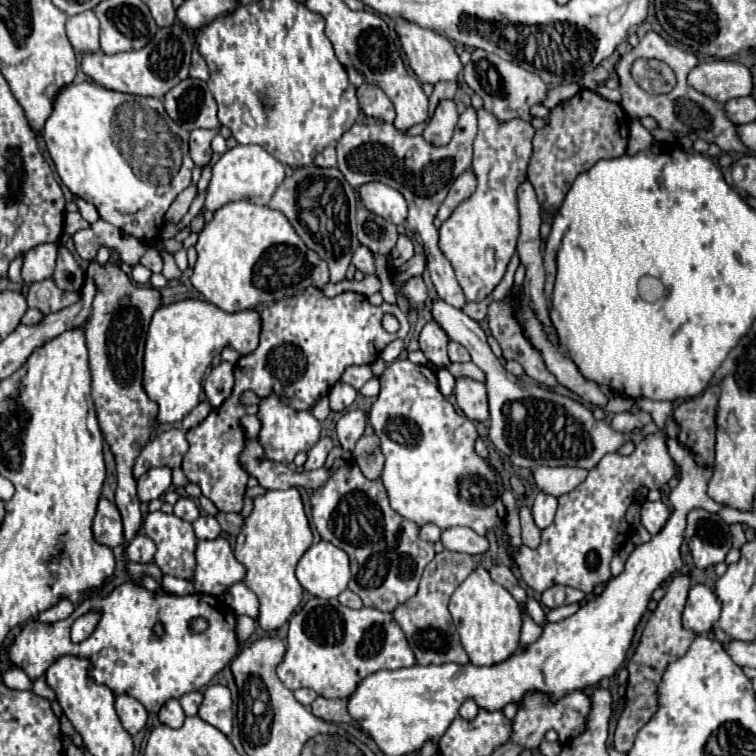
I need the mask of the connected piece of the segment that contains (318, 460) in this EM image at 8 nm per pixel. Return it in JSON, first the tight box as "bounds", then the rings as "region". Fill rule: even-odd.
{"bounds":[305,438,333,470],"region":[[[321,438],[309,452],[307,452],[307,462],[305,462],[305,470],[315,470],[315,468],[321,468],[327,460],[327,454],[329,450],[333,448],[333,442],[331,438]]]}

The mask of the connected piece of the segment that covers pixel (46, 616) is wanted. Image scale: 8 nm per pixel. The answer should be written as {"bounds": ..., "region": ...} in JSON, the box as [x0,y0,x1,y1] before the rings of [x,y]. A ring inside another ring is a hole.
{"bounds":[38,598,75,624],"region":[[[63,598],[63,600],[59,600],[59,604],[53,604],[49,610],[41,612],[38,621],[53,624],[53,622],[65,620],[73,612],[73,608],[75,608],[75,604],[71,604],[71,600],[67,600],[67,598]]]}

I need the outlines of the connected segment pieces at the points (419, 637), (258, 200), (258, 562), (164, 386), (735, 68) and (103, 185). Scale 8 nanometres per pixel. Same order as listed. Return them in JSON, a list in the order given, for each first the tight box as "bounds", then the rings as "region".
[{"bounds":[391,550,475,666],"region":[[[449,550],[435,554],[435,558],[427,564],[427,568],[421,576],[417,594],[411,596],[411,600],[407,600],[407,604],[399,604],[399,608],[395,608],[395,612],[391,612],[393,620],[405,632],[405,638],[411,644],[417,664],[427,666],[427,664],[455,662],[455,664],[463,666],[469,662],[469,658],[459,642],[459,634],[455,630],[447,604],[449,604],[453,590],[473,572],[473,568],[475,568],[475,562],[469,554],[449,552]]]},{"bounds":[191,144,285,232],"region":[[[237,144],[235,148],[229,148],[213,164],[213,176],[207,186],[205,204],[203,204],[201,212],[191,220],[191,232],[199,232],[203,228],[203,210],[215,212],[223,204],[233,202],[233,200],[249,200],[259,206],[267,204],[271,200],[273,192],[277,190],[277,186],[283,182],[283,178],[285,178],[285,166],[279,160],[275,160],[265,148],[261,148],[257,144],[247,144],[247,146]]]},{"bounds":[235,488,313,632],"region":[[[297,488],[269,490],[267,494],[255,498],[255,508],[251,516],[245,518],[245,526],[237,536],[235,558],[247,570],[243,582],[259,598],[257,624],[265,632],[279,630],[299,606],[303,588],[295,578],[295,566],[311,542],[313,534]]]},{"bounds":[143,298,261,424],"region":[[[187,298],[157,308],[153,314],[147,344],[145,344],[145,372],[143,386],[151,400],[159,404],[157,420],[161,424],[179,422],[197,404],[201,394],[203,374],[225,346],[239,354],[249,354],[259,344],[261,318],[255,308],[243,312],[223,312],[211,302]]]},{"bounds":[687,60,753,104],"region":[[[711,60],[697,64],[687,82],[701,94],[713,98],[719,104],[725,104],[731,98],[749,96],[753,90],[751,72],[739,64],[729,60]]]},{"bounds":[43,82,191,220],"region":[[[95,82],[67,84],[67,86],[63,86],[63,88],[57,92],[57,96],[55,96],[55,100],[53,100],[53,112],[51,112],[51,116],[47,118],[47,122],[45,122],[45,126],[43,126],[43,140],[45,140],[45,144],[47,144],[49,156],[51,156],[53,164],[55,164],[55,170],[57,170],[59,178],[63,180],[63,184],[65,184],[75,196],[79,196],[79,198],[95,204],[95,206],[99,208],[99,215],[103,220],[105,220],[105,216],[101,216],[101,212],[103,212],[103,214],[109,214],[109,212],[133,214],[133,212],[145,208],[147,204],[151,204],[151,206],[153,206],[151,210],[155,210],[155,218],[153,218],[153,220],[163,220],[163,212],[167,212],[167,208],[169,208],[169,204],[175,200],[175,196],[191,184],[191,172],[183,170],[183,164],[185,164],[185,156],[183,156],[183,154],[187,152],[183,144],[185,144],[185,140],[189,140],[189,132],[185,132],[183,128],[179,128],[179,126],[167,116],[165,108],[163,108],[163,102],[157,100],[157,98],[131,96],[131,94],[123,94],[123,92],[111,92],[111,90],[107,90],[107,88],[103,88],[103,86],[95,84]]]}]

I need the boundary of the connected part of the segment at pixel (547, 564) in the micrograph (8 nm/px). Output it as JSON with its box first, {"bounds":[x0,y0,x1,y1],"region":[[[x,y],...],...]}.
{"bounds":[503,400,677,596],"region":[[[637,400],[637,406],[653,416],[653,422],[661,428],[659,434],[651,434],[641,440],[631,456],[621,456],[617,452],[607,454],[599,460],[595,468],[589,470],[589,476],[579,484],[579,488],[569,494],[559,496],[557,516],[551,526],[543,530],[539,548],[527,548],[525,544],[519,550],[511,550],[509,534],[503,532],[503,540],[507,542],[507,552],[513,554],[513,562],[521,572],[523,582],[537,590],[545,592],[555,584],[571,586],[583,590],[587,596],[593,594],[593,588],[611,578],[611,558],[619,544],[623,544],[631,536],[631,526],[625,520],[627,506],[635,500],[635,492],[641,486],[661,488],[675,474],[677,466],[671,460],[665,446],[665,420],[673,412],[671,402],[655,402],[655,400]]]}

